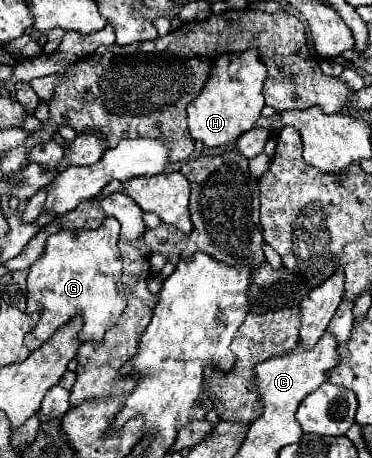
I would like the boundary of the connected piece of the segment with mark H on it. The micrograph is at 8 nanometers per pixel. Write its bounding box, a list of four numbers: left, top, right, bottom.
[187,49,267,147]

